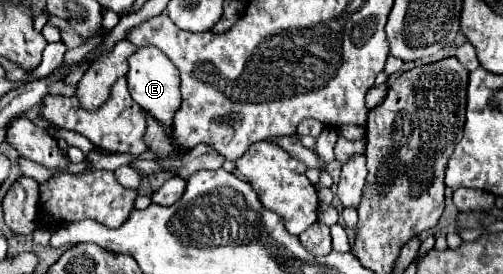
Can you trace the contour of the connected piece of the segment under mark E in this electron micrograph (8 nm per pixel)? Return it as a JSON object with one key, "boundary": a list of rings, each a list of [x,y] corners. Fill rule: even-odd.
{"boundary":[[[150,46],[150,48],[138,48],[136,54],[130,56],[130,72],[128,72],[128,88],[130,94],[134,98],[134,102],[146,112],[150,114],[156,122],[162,122],[164,130],[168,136],[172,136],[172,128],[174,128],[174,114],[178,110],[178,106],[182,104],[182,96],[180,96],[180,82],[178,82],[178,68],[170,62],[168,56],[164,56],[158,48]]]}

